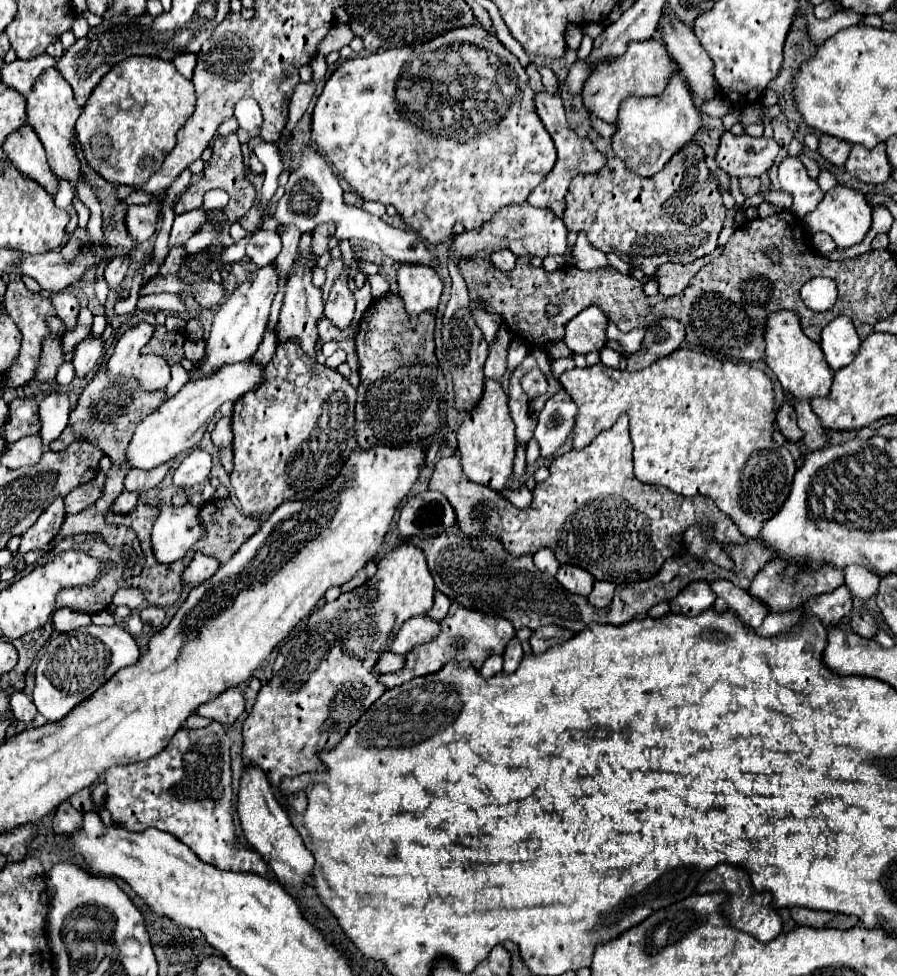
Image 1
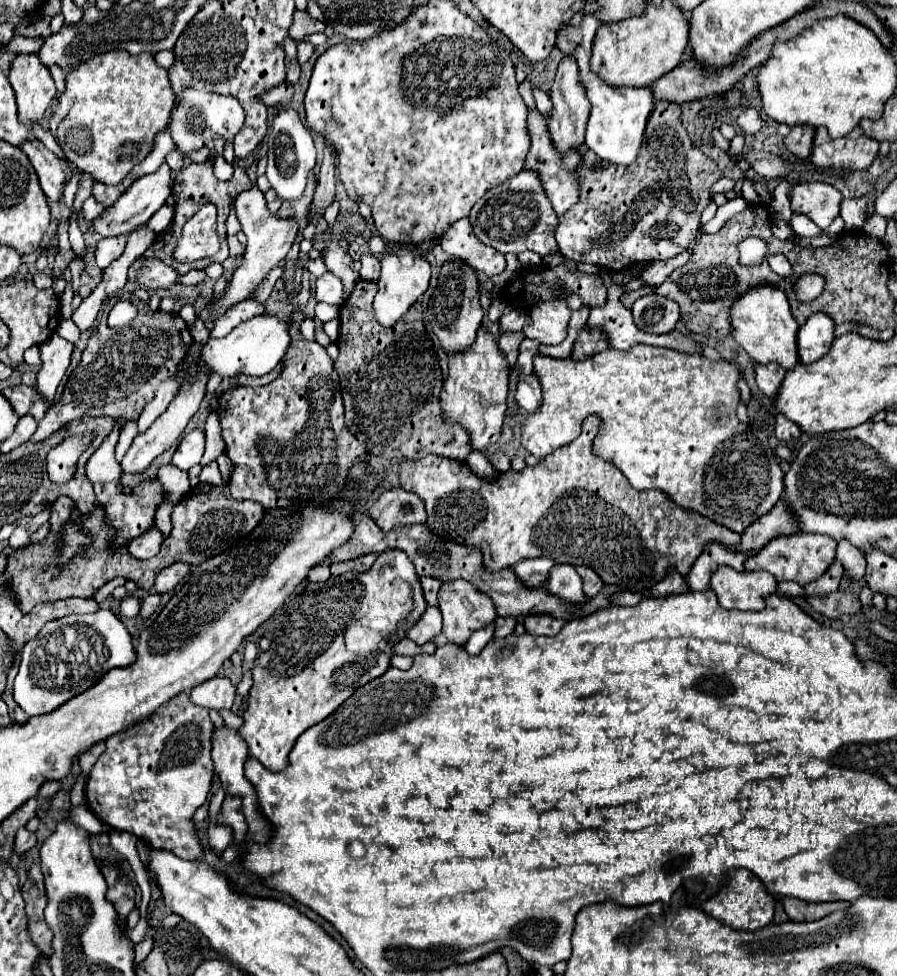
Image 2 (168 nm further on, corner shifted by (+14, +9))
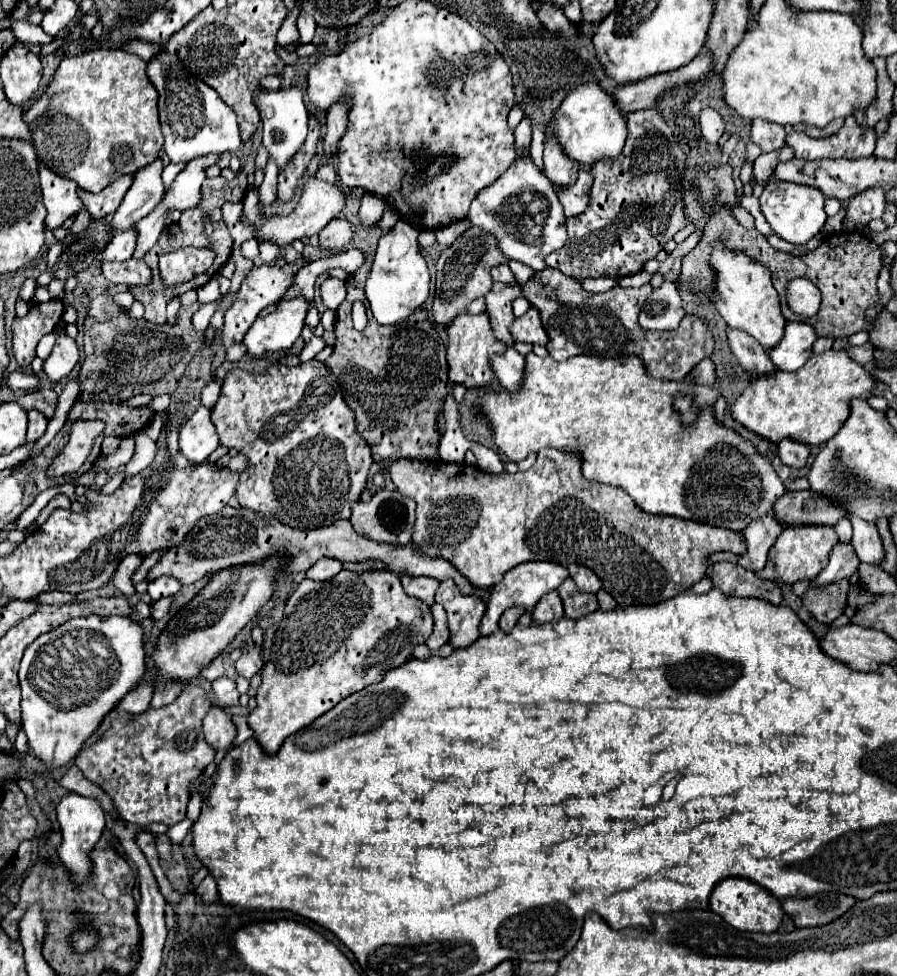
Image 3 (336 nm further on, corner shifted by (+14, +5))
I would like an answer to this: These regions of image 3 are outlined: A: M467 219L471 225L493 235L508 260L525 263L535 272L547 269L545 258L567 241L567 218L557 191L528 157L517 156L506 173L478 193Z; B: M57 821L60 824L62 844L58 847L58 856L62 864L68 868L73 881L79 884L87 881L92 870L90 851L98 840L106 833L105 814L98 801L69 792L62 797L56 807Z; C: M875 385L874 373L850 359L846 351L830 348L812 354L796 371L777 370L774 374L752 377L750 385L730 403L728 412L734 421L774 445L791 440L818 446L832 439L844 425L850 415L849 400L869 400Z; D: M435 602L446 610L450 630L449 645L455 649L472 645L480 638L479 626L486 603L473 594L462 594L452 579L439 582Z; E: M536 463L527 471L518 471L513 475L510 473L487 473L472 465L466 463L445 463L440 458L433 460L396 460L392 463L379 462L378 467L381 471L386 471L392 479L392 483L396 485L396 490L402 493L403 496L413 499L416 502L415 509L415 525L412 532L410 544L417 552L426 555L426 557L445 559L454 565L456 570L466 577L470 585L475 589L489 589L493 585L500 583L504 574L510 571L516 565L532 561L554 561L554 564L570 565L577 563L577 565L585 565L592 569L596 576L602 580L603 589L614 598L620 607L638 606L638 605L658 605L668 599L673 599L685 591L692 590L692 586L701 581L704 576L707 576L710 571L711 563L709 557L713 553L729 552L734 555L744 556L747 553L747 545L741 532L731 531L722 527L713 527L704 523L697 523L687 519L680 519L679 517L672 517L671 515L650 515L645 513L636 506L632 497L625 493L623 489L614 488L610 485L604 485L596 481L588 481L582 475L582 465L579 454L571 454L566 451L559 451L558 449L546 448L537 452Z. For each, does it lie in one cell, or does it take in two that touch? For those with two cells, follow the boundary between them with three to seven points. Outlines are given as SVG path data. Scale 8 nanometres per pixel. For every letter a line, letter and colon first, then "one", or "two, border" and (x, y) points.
A: one
B: one
C: one
D: one
E: one

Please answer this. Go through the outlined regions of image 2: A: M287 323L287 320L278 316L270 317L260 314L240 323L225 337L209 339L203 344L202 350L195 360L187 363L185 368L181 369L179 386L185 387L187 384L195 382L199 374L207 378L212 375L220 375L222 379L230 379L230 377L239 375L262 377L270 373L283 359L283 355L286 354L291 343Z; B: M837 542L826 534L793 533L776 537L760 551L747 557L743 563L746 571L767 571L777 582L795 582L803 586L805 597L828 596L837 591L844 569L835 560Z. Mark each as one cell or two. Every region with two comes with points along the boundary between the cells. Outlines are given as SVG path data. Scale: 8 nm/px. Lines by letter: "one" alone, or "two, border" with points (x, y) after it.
A: one
B: two, border (834, 559), (820, 576), (803, 586)

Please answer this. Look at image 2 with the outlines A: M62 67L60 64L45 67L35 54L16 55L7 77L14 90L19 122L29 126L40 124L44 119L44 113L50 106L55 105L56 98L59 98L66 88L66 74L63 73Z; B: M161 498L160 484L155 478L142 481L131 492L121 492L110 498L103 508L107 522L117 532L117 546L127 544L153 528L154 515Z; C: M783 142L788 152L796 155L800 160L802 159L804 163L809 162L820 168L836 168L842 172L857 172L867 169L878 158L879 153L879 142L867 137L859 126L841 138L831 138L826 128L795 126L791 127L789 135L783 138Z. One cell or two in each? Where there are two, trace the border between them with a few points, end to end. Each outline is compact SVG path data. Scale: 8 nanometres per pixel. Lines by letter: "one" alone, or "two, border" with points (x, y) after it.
A: two, border (49, 67), (49, 73), (53, 80), (57, 97)
B: one
C: two, border (816, 128), (810, 148), (809, 161)

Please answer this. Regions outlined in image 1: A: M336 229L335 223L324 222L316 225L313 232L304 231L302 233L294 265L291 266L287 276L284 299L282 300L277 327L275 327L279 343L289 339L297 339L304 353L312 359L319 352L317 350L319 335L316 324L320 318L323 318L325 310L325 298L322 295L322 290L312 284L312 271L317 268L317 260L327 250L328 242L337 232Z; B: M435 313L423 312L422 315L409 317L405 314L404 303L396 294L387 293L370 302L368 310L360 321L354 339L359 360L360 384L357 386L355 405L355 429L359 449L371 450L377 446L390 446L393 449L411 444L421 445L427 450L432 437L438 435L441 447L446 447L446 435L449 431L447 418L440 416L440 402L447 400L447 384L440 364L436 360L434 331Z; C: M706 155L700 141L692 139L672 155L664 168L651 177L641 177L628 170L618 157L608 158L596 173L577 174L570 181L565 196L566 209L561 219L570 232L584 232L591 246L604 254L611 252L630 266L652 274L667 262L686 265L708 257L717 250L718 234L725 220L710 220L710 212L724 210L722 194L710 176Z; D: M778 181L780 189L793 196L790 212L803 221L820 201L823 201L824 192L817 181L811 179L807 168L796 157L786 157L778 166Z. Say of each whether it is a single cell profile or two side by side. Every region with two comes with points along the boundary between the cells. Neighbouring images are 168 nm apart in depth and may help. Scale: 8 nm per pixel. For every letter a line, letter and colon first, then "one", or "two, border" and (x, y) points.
A: two, border (313, 232), (311, 250), (318, 257)
B: one
C: one
D: one

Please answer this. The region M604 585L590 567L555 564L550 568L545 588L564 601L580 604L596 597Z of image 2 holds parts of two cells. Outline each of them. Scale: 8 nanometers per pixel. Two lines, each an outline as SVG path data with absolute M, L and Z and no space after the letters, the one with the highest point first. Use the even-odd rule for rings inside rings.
M555 564L551 567L545 588L553 595L570 603L580 604L587 601L581 577L573 565Z
M579 566L576 568L578 575L581 577L583 592L587 599L593 599L599 591L604 588L604 581L590 567Z

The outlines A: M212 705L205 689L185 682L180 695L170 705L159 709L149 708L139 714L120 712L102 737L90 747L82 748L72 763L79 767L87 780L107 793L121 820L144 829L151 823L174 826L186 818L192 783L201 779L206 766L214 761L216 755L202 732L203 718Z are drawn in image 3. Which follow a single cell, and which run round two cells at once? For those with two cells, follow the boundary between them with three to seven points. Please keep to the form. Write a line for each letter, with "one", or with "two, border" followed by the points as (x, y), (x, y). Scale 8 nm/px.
A: one

